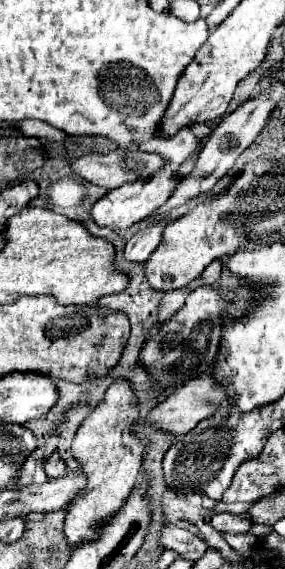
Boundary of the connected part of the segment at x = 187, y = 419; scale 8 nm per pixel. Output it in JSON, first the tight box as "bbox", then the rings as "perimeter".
{"bbox":[145,374,223,436],"perimeter":[[[205,374],[205,376],[199,376],[199,378],[183,384],[173,394],[169,394],[163,402],[159,402],[145,416],[145,422],[151,424],[155,430],[161,430],[163,434],[181,436],[181,434],[191,432],[203,418],[209,418],[221,402],[223,402],[223,388],[213,384],[213,376],[211,374]]]}

